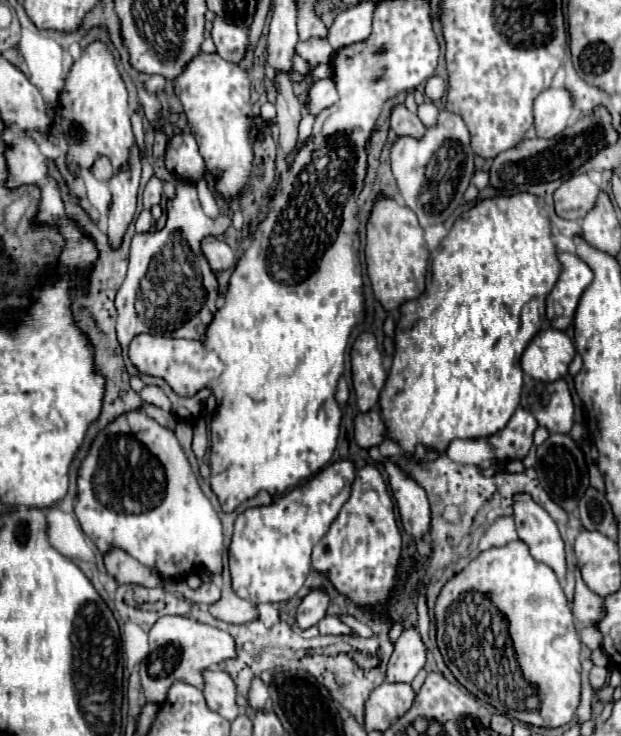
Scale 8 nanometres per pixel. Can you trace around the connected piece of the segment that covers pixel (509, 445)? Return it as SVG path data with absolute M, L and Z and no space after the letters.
M522 407L516 409L510 423L488 437L488 443L494 447L496 461L516 461L524 459L534 445L534 431L538 429L538 423L534 415Z

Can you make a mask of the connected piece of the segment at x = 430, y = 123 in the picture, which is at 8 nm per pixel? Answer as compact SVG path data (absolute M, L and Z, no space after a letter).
M424 101L420 107L418 107L418 117L422 119L422 123L426 127L434 127L438 123L438 105L432 103L432 101Z

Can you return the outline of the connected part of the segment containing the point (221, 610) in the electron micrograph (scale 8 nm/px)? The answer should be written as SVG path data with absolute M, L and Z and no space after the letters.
M224 565L224 585L222 585L222 599L214 605L208 607L208 611L220 619L220 621L226 621L226 623L248 623L252 619L258 617L258 611L256 611L256 605L246 601L246 599L240 599L234 591L232 591L232 585L230 585L230 575L228 575L228 567Z

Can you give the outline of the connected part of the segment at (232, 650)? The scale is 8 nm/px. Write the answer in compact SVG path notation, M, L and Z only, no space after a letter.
M180 615L160 617L156 625L150 629L148 637L150 637L150 653L140 667L146 701L162 703L174 681L184 681L198 689L204 689L202 673L206 669L212 669L226 659L236 659L236 641L232 639L232 635L228 635L218 627L188 617L180 617Z

